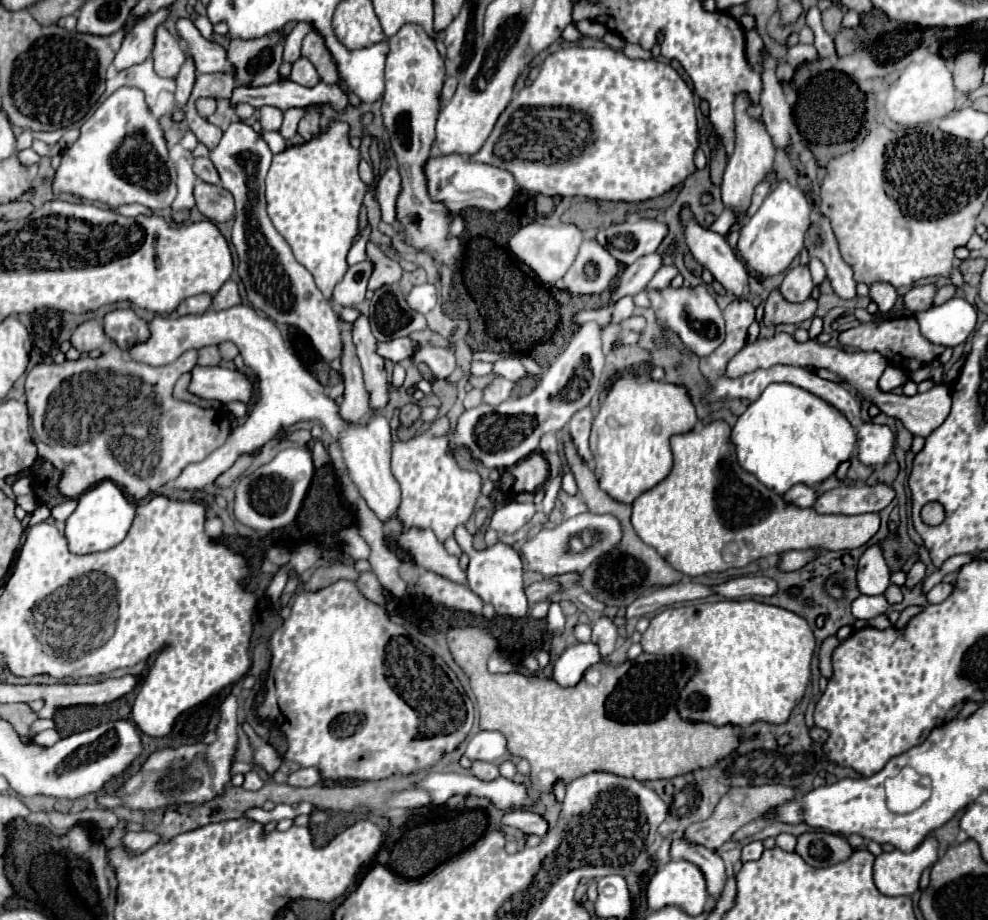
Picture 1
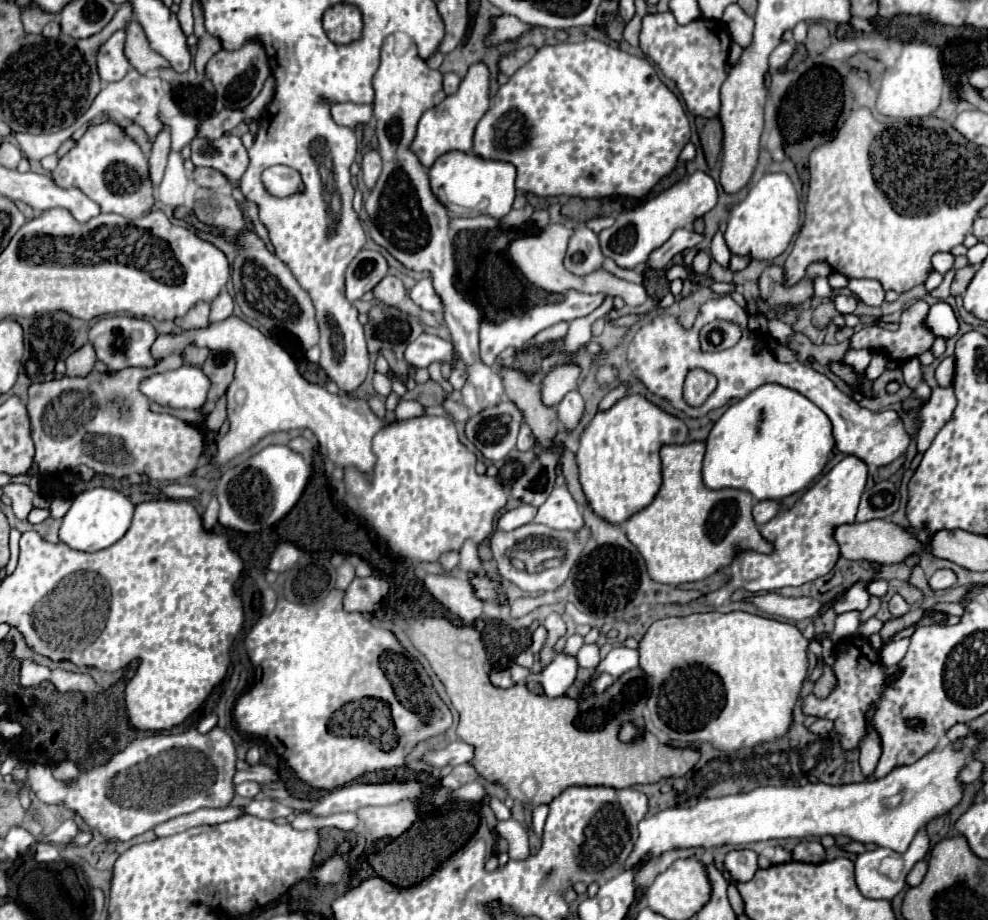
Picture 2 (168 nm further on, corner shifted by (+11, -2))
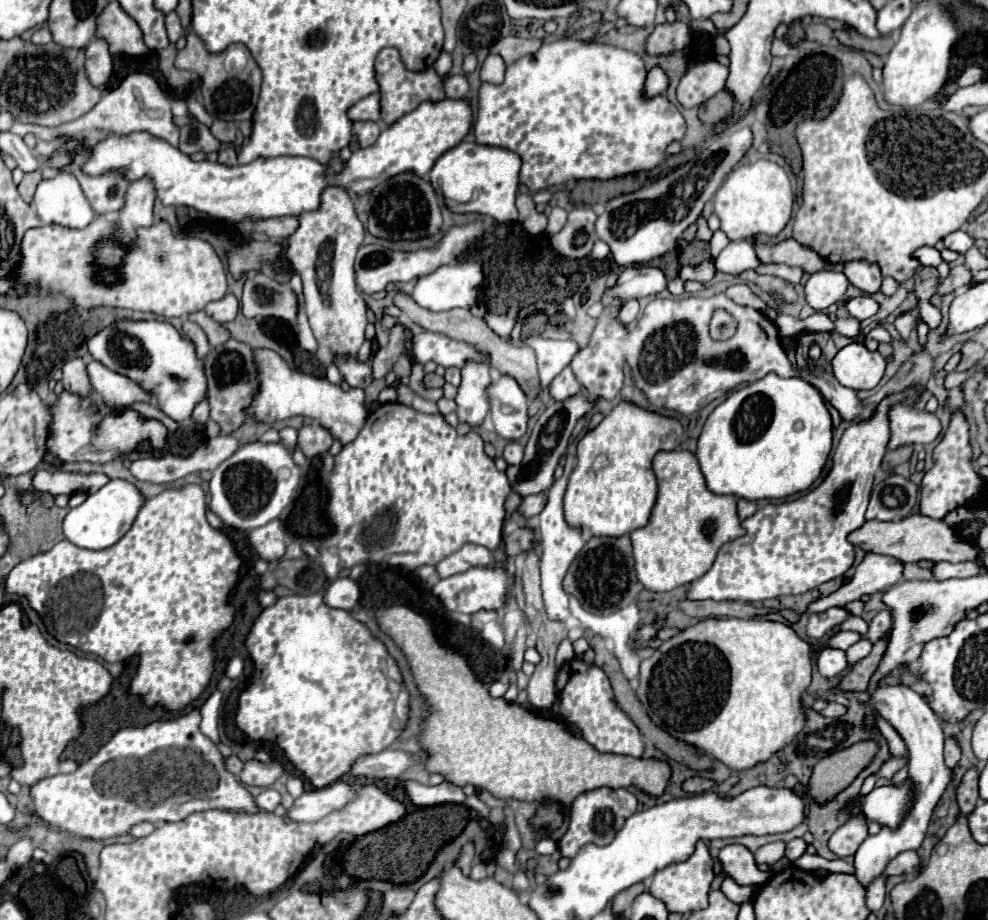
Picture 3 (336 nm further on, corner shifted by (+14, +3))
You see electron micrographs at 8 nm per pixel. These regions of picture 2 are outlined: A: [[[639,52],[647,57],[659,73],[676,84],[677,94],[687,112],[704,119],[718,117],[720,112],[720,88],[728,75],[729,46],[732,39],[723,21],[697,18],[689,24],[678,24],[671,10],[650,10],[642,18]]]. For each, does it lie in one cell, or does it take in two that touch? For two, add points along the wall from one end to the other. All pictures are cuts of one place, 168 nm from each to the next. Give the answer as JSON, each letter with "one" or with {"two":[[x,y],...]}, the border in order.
{"A":"one"}

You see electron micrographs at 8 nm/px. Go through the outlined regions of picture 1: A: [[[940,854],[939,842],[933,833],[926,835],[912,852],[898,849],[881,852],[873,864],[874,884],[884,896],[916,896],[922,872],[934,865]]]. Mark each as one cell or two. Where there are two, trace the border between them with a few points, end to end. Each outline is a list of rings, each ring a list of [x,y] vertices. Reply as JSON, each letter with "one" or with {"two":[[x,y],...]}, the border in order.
{"A":"one"}

